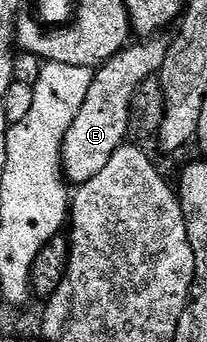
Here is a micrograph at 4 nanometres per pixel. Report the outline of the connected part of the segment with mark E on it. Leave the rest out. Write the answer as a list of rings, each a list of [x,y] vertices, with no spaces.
[[[156,35],[141,40],[144,41],[141,45],[129,44],[93,72],[90,91],[86,91],[86,103],[82,103],[74,123],[70,123],[70,131],[66,131],[64,140],[64,176],[73,186],[79,187],[94,179],[94,175],[110,163],[110,155],[129,140],[128,124],[136,92],[142,83],[159,74],[168,57],[170,45],[162,38]]]

